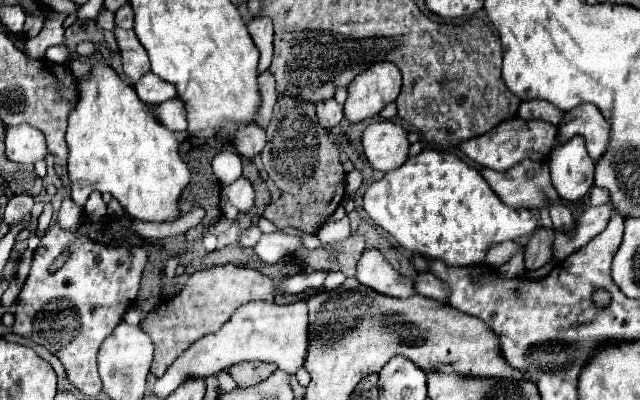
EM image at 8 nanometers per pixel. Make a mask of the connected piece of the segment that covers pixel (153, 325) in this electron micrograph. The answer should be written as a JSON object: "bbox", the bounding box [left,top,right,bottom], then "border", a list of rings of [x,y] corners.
{"bbox":[139,265,277,377],"border":[[[219,265],[219,267],[209,267],[193,273],[185,287],[171,297],[169,301],[159,303],[153,311],[149,311],[139,327],[153,339],[155,343],[155,357],[151,365],[151,375],[161,377],[163,371],[171,365],[175,357],[175,351],[185,351],[193,341],[219,331],[225,321],[243,305],[249,301],[269,301],[273,303],[277,295],[277,289],[269,277],[265,277],[259,271],[237,267],[237,265]]]}

